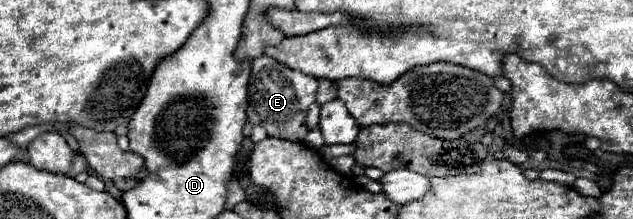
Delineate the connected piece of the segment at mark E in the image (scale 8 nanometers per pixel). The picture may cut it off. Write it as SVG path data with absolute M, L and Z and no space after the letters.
M260 56L252 62L252 74L248 84L248 122L266 128L268 136L302 142L308 134L306 110L316 100L318 80L292 70L270 56Z

